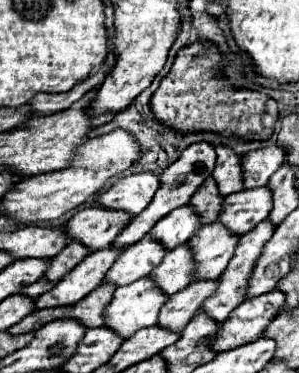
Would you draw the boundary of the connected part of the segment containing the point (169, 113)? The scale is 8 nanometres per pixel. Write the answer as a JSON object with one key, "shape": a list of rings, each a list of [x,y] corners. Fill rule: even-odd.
{"shape":[[[196,41],[178,51],[168,75],[160,81],[160,87],[150,99],[150,109],[160,123],[174,127],[174,131],[202,133],[212,131],[222,137],[236,135],[242,141],[266,141],[278,121],[276,101],[268,95],[248,89],[232,89],[226,79],[216,77],[222,55],[208,41]]]}

